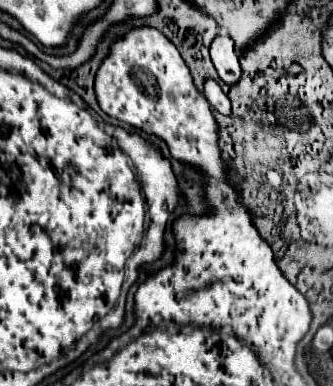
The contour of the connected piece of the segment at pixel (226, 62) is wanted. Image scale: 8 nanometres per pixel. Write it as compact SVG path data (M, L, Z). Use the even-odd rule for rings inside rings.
M218 35L210 47L212 63L226 85L236 85L242 77L238 55L234 53L234 41L228 35Z

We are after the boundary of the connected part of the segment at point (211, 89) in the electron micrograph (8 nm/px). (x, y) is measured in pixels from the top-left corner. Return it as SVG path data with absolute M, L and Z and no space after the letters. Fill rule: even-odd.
M212 79L206 81L206 85L204 85L204 95L206 95L206 99L210 101L210 105L212 105L218 113L222 113L222 115L230 115L230 113L232 113L230 99L226 97L226 93L220 89L220 85L218 85L216 81L212 81Z

